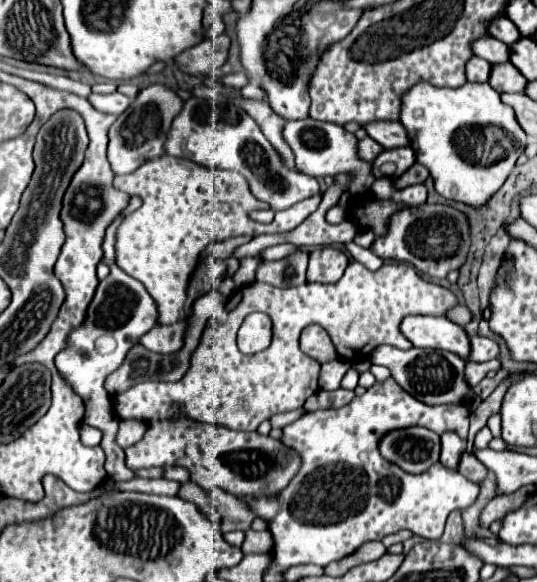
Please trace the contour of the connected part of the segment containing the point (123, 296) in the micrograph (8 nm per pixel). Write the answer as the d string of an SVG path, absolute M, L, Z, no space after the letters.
M113 266L111 274L99 282L97 292L87 308L85 320L71 330L67 338L67 348L63 348L55 356L55 366L63 380L79 394L85 402L85 418L83 422L89 426L95 426L103 430L101 446L107 454L105 470L115 482L125 482L135 478L135 474L125 466L125 452L115 444L115 432L119 418L113 414L111 398L105 390L105 380L111 372L115 372L127 352L139 344L141 336L147 334L157 320L157 308L153 298L147 294L145 286L141 282L135 282L131 276L127 276L121 268Z

